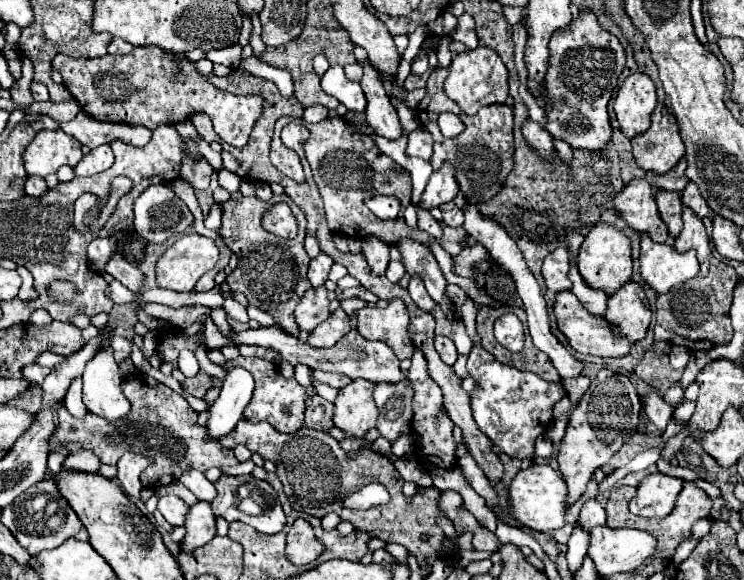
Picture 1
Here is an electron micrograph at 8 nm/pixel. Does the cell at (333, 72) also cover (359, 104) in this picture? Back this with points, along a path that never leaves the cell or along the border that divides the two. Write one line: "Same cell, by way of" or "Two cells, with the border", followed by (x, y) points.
Same cell, by way of (356, 105)

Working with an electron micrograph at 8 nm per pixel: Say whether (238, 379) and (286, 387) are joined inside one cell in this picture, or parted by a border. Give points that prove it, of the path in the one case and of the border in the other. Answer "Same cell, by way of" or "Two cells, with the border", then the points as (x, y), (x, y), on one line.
Two cells, with the border (225, 371), (240, 367), (249, 370), (253, 376), (255, 388), (252, 398), (243, 412), (243, 417)

